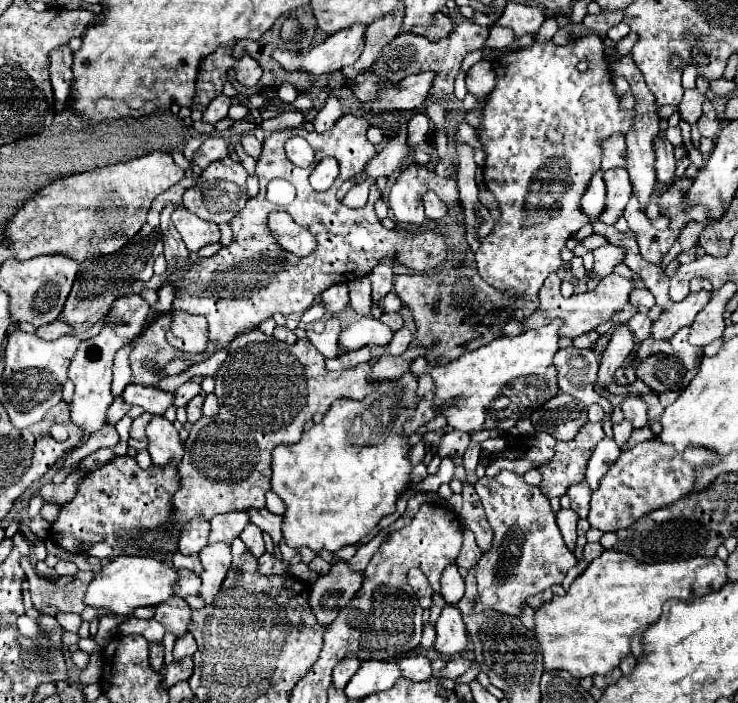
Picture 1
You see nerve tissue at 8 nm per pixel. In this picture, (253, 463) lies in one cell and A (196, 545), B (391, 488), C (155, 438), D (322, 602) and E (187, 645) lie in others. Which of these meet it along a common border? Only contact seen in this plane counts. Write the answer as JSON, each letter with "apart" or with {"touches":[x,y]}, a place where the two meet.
{"A":{"touches":[188,523]},"B":{"touches":[271,456]},"C":{"touches":[183,454]},"D":"apart","E":"apart"}

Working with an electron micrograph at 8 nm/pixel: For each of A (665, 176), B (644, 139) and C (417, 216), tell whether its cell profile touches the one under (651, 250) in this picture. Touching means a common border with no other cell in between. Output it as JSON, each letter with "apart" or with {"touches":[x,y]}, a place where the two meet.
{"A":"apart","B":{"touches":[638,201]},"C":"apart"}

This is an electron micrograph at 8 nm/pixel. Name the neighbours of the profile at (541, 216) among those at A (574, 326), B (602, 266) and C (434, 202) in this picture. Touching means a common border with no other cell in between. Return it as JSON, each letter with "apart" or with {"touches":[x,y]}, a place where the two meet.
{"A":{"touches":[538,295]},"B":"apart","C":"apart"}

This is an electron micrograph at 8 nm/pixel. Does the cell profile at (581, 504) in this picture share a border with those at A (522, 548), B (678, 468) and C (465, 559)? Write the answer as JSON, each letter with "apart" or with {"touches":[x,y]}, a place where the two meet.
{"A":"apart","B":{"touches":[589,504]},"C":"apart"}

